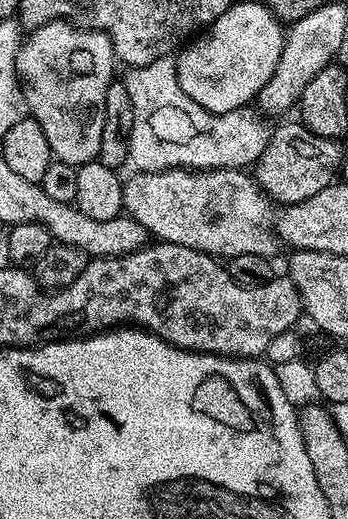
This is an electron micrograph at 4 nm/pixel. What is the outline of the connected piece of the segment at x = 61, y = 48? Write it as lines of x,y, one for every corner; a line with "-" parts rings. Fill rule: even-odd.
53,19
33,28
30,35
21,40
16,57
18,83
26,98
26,110
44,129
48,137
50,154
73,167
93,163
98,158
100,136
104,134
104,97
108,97
110,84
115,82
116,60
112,41
102,31
91,31
89,27
75,27
65,19

